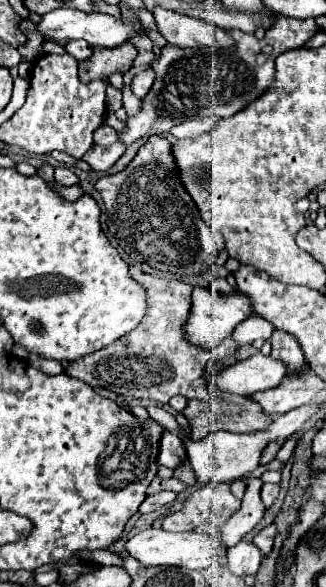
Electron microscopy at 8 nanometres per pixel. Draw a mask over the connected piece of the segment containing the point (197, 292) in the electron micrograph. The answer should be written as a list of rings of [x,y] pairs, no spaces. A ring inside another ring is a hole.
[[[196,287],[192,291],[192,307],[190,307],[190,315],[184,323],[184,333],[192,345],[204,347],[204,349],[216,349],[226,337],[232,335],[234,327],[238,323],[242,323],[244,319],[248,319],[250,315],[252,315],[252,307],[250,307],[250,299],[246,299],[246,295],[234,293],[234,295],[216,297],[210,289]]]

